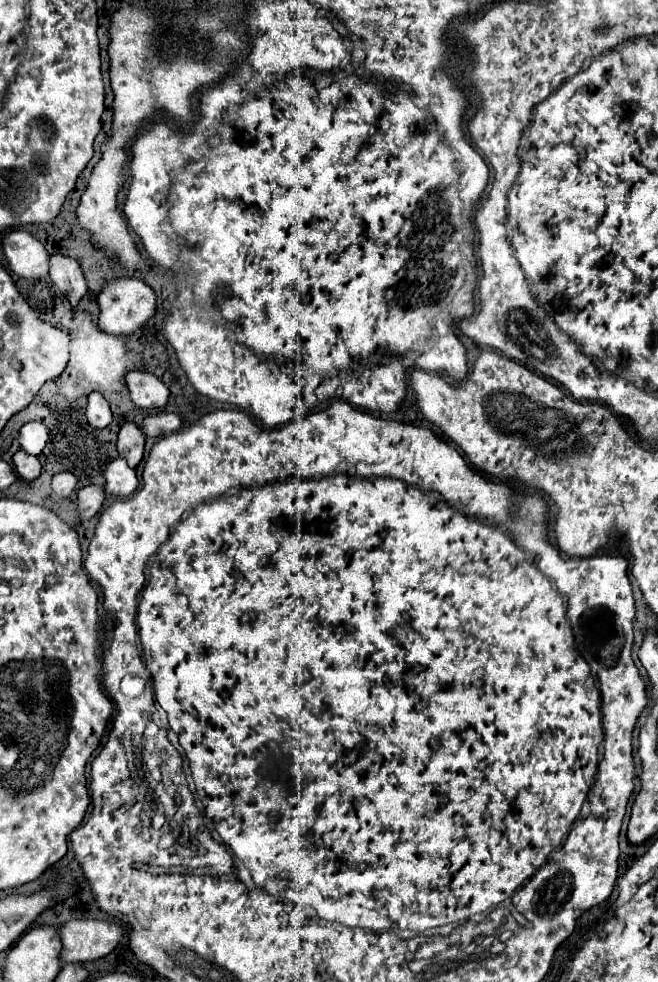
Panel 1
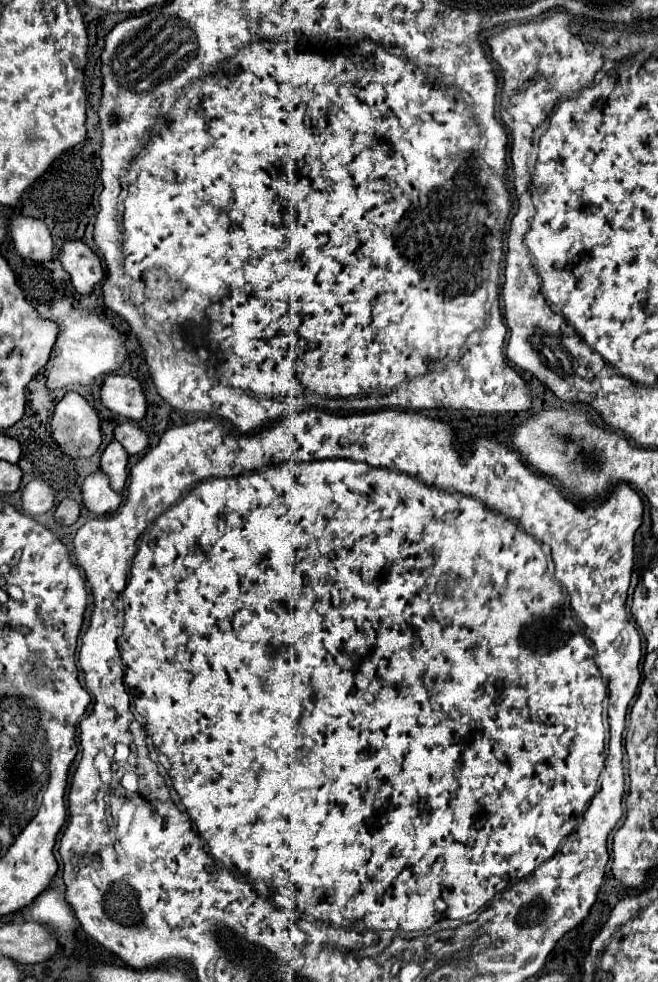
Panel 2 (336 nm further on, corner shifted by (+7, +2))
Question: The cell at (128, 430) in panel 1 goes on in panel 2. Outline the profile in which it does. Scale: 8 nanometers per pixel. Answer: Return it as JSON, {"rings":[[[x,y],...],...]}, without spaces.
{"rings":[[[111,441],[101,455],[101,469],[109,475],[111,487],[119,493],[123,491],[127,481],[127,459],[129,455],[119,441]]]}

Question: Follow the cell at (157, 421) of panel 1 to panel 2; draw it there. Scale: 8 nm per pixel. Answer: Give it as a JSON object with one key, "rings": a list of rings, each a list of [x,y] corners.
{"rings":[[[121,423],[121,425],[117,425],[115,439],[121,441],[121,445],[125,447],[125,451],[129,455],[143,451],[147,447],[147,441],[149,441],[147,433],[141,427],[137,427],[135,423]]]}

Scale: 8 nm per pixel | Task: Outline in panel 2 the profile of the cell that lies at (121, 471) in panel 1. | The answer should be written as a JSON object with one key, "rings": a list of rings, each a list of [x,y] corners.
{"rings":[[[99,469],[91,473],[83,485],[83,505],[95,515],[111,515],[121,507],[121,495],[109,485],[109,477]]]}

